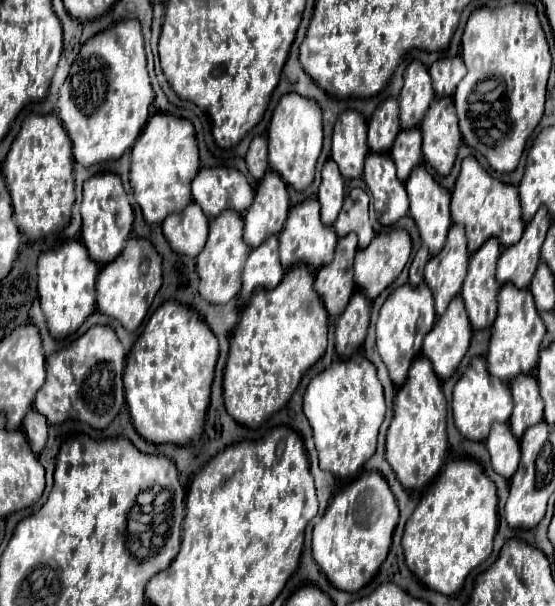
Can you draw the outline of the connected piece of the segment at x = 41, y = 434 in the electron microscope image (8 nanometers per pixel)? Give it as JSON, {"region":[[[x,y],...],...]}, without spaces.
{"region":[[[31,408],[23,420],[23,432],[35,454],[39,454],[43,450],[43,446],[47,442],[47,430],[49,430],[47,418],[43,414],[39,414],[35,408]]]}

